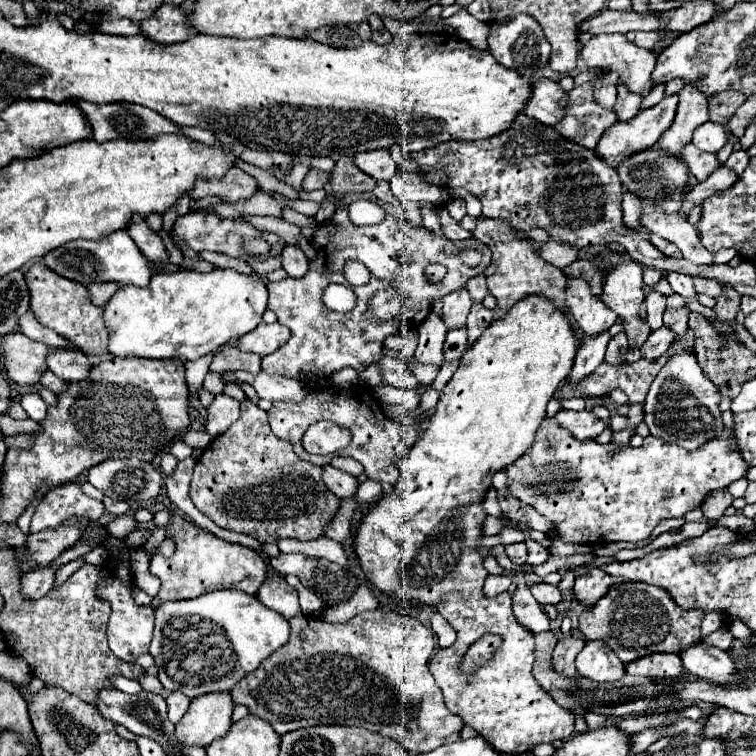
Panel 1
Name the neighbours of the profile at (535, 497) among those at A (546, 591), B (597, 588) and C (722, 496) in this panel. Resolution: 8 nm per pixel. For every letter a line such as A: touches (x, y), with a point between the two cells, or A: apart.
A: apart
B: apart
C: touches (710, 493)

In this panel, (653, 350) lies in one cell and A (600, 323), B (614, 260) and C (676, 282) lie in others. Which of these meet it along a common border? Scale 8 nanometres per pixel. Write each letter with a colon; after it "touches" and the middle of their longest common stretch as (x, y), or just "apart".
A: apart
B: touches (646, 339)
C: apart

